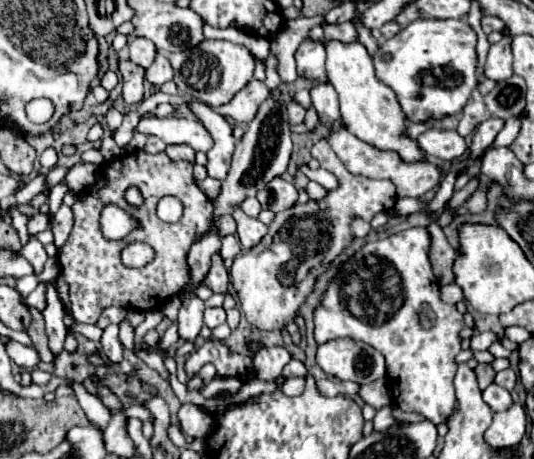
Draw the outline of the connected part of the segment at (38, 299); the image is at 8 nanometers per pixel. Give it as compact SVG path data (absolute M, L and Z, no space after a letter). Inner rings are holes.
M38 284L38 288L26 298L26 302L28 302L28 306L36 306L38 310L42 310L44 306L46 306L46 302L44 302L44 284Z

